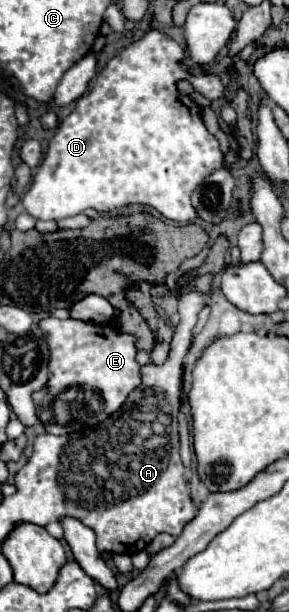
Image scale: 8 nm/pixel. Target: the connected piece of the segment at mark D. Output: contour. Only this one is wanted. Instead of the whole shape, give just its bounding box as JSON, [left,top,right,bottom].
[22,28,224,222]

